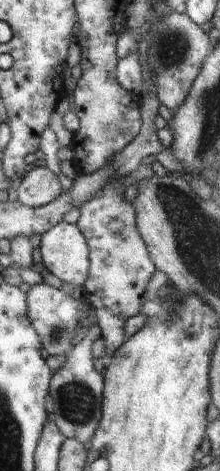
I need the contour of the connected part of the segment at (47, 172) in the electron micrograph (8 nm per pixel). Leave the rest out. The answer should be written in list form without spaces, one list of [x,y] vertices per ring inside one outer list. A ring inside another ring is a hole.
[[[48,167],[34,168],[18,188],[18,200],[39,208],[57,200],[64,193],[61,178]]]

